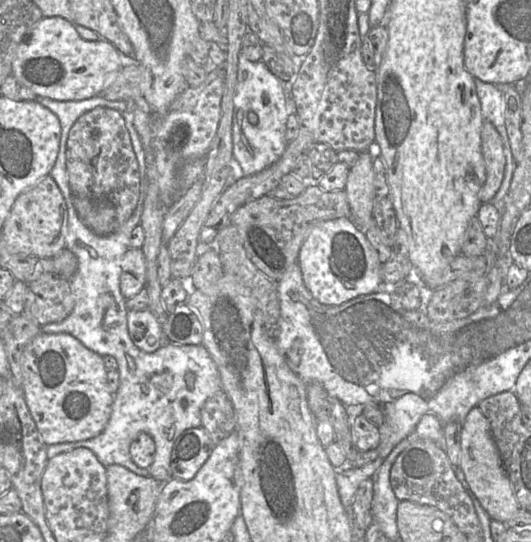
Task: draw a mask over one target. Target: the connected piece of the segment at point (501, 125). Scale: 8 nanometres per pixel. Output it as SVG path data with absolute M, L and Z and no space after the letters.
M474 79L474 84L480 101L484 120L492 123L502 138L504 155L506 159L505 169L507 169L508 156L506 153L504 140L509 140L509 138L505 126L504 94L500 92L494 85L486 83L482 80Z

